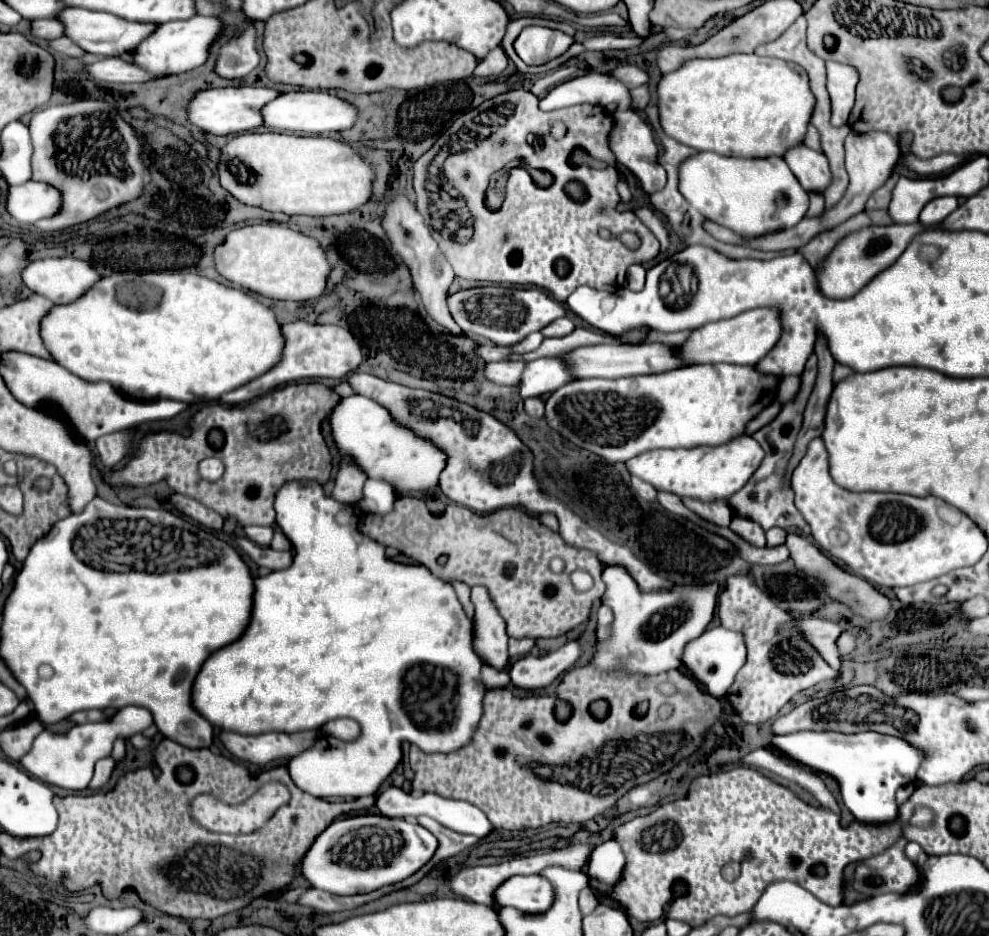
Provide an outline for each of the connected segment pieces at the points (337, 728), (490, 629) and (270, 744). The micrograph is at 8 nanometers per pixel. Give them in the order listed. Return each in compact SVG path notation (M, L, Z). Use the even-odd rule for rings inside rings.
M342 718L342 720L332 720L322 726L322 732L328 736L336 736L340 740L352 740L360 732L360 726L354 720Z
M474 586L472 602L476 606L472 648L484 664L488 664L496 670L504 670L508 666L508 658L510 658L506 622L502 620L502 616L490 602L486 588Z
M222 732L222 744L240 760L254 764L268 764L278 758L294 758L308 746L316 742L318 732L298 732L298 734L260 734L260 736L242 736L232 732Z

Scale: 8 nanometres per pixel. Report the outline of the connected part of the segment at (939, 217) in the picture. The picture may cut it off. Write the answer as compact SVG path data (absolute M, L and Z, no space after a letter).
M942 196L942 198L934 198L932 202L928 202L920 214L920 222L924 222L926 226L932 224L940 224L946 216L952 214L952 210L956 210L958 200L954 196Z

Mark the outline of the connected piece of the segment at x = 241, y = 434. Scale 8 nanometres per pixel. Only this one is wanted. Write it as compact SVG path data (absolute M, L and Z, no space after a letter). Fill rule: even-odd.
M300 382L286 384L276 388L244 406L224 406L224 404L208 404L200 408L188 422L190 436L182 436L178 432L150 432L146 434L132 458L120 470L110 470L104 474L104 482L112 488L148 488L160 480L166 480L168 486L184 496L196 498L206 508L220 512L224 518L234 516L244 526L272 526L274 524L274 496L278 488L288 480L318 480L322 484L328 482L332 470L332 456L326 448L326 442L320 438L320 418L332 412L332 406L340 400L330 388L318 382ZM210 432L222 432L222 444L210 442ZM204 458L220 458L224 462L224 474L216 482L208 482L198 474L198 462Z

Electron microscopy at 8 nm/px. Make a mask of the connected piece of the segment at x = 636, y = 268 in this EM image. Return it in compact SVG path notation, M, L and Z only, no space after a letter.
M634 264L628 268L628 288L634 292L640 292L644 288L644 278L646 278L646 270L640 264Z

